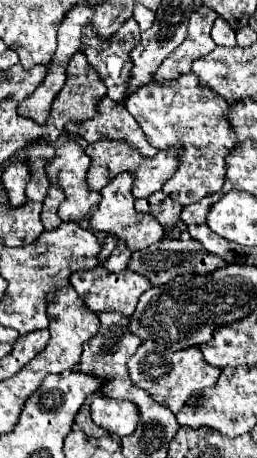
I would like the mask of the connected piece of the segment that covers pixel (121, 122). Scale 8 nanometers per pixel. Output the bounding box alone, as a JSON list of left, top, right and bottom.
[66,97,158,157]

